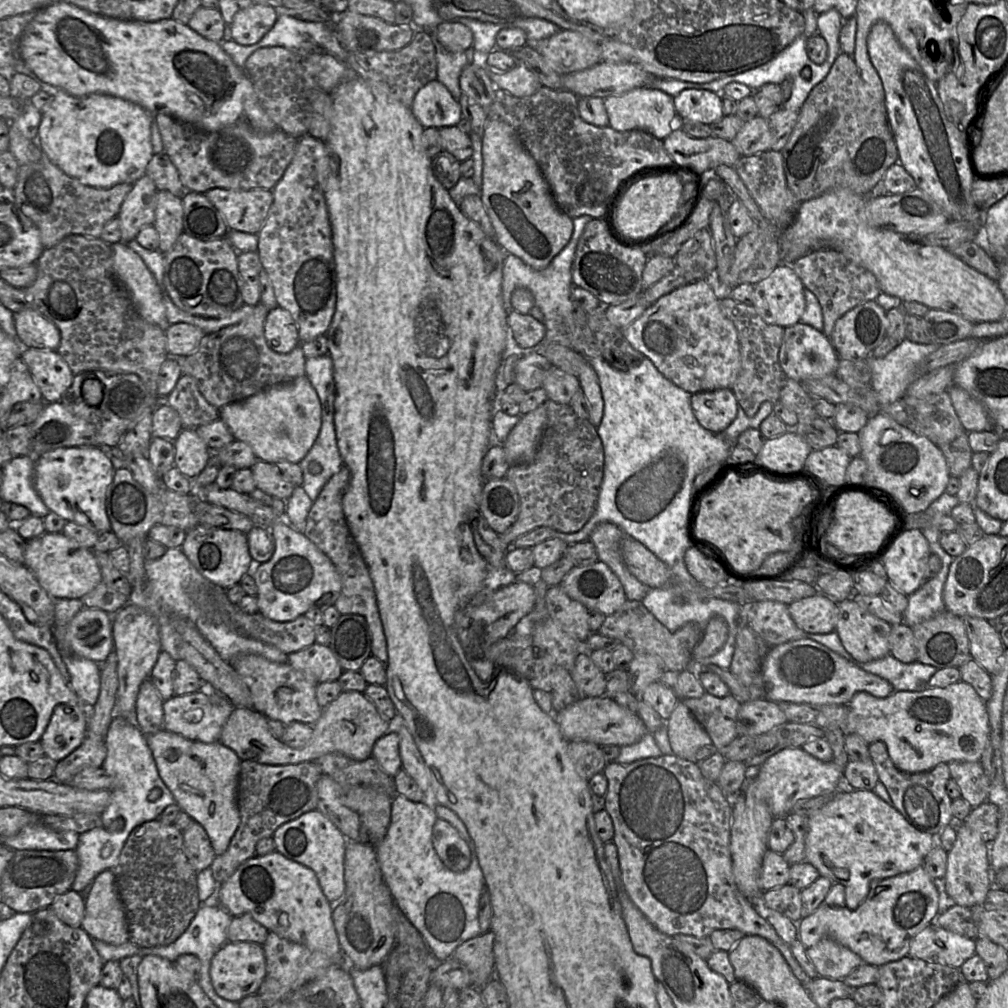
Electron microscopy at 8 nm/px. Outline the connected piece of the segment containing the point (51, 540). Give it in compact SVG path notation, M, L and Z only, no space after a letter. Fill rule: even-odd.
M45 532L32 540L26 540L24 565L54 600L81 599L102 582L101 570L94 551L68 538L62 532Z

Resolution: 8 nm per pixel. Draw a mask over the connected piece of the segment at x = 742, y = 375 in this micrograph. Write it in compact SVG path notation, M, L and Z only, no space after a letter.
M721 292L719 304L723 314L737 330L741 363L732 391L745 414L752 417L763 402L777 403L784 381L788 378L780 366L778 357L784 328L767 324L753 306L736 302L725 292Z

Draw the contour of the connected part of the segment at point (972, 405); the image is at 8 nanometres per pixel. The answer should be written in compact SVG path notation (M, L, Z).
M952 384L947 390L954 410L968 432L982 432L993 429L993 421L985 407L966 390Z

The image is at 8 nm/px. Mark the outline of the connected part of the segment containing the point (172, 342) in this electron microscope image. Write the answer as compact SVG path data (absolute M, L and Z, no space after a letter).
M171 324L165 330L169 357L188 356L195 352L206 334L198 327L187 324Z

